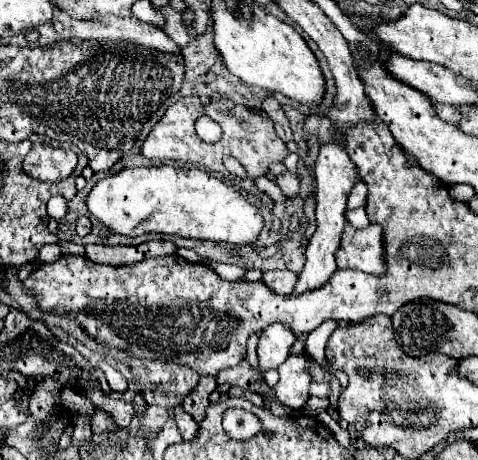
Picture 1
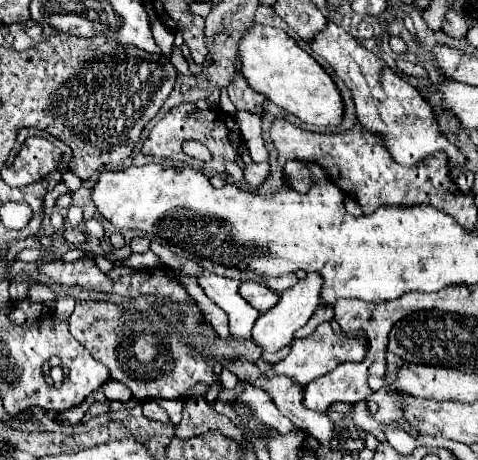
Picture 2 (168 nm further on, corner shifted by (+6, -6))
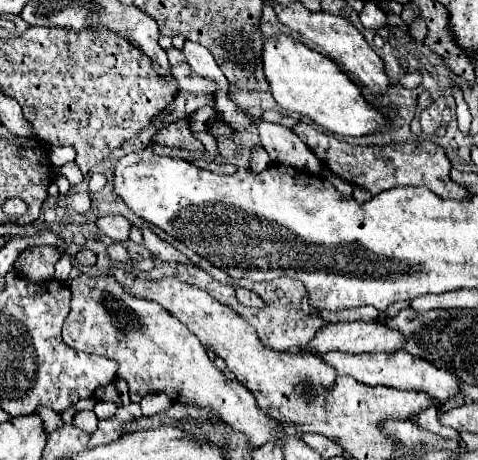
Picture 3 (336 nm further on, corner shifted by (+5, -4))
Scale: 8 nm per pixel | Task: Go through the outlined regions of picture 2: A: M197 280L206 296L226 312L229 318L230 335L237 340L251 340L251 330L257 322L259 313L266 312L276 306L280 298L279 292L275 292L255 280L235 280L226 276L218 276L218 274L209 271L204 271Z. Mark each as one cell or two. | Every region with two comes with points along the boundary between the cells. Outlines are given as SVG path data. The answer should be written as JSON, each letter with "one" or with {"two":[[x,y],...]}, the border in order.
{"A":{"two":[[241,281],[238,286],[239,293],[259,312]]}}

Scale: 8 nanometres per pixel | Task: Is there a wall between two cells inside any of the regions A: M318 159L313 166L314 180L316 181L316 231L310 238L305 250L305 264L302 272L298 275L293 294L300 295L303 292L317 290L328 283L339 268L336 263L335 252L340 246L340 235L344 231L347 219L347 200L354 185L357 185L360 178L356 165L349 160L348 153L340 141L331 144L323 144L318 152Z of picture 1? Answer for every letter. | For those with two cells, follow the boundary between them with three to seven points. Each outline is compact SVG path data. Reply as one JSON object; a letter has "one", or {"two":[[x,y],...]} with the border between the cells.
{"A":"one"}

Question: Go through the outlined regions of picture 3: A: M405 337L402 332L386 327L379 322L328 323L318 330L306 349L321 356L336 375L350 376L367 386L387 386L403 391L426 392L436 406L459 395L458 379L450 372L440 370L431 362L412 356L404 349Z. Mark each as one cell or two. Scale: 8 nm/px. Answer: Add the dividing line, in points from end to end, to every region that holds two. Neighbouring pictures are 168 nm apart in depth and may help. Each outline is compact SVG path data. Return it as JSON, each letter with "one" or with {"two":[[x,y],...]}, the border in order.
{"A":{"two":[[403,349],[399,348],[387,352],[347,352],[332,349],[321,356]]}}

